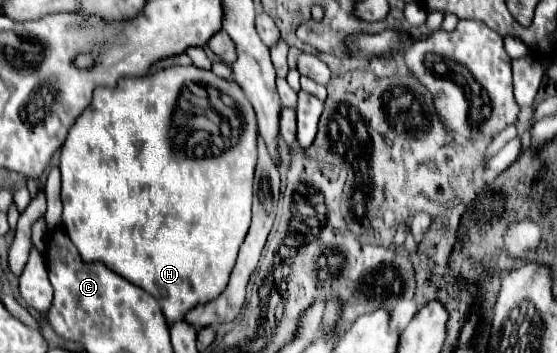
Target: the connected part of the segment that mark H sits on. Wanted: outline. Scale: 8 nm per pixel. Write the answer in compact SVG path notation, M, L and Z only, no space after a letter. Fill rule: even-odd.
M175 65L175 67L165 67L165 69L161 69L161 71L157 71L157 73L155 73L155 75L143 75L143 77L127 77L127 79L121 79L121 81L119 81L119 85L117 85L117 89L97 89L97 91L95 91L95 93L93 93L93 101L91 101L91 105L89 105L89 107L87 107L87 109L85 109L85 111L83 111L83 115L79 115L79 117L77 117L77 121L75 121L75 125L73 125L73 127L71 127L71 129L69 129L69 133L67 133L67 139L65 139L65 143L63 143L63 147L61 147L61 163L59 163L59 167L61 167L61 201L63 201L63 223L65 223L65 227L67 227L67 233L69 233L69 237L71 237L71 241L73 241L73 243L75 243L75 247L77 247L77 249L79 249L79 253L81 253L81 257L83 257L83 259L85 259L85 261L103 261L103 263L105 263L105 265L107 265L107 267L111 267L111 269L113 269L113 271L115 271L115 273L117 273L117 275L121 275L121 277L125 277L125 279L127 279L127 281L131 281L131 283L133 283L133 285L137 285L137 287L141 287L141 289L145 289L145 291L147 291L147 293L149 293L149 295L153 295L153 297L155 297L155 299L157 299L157 303L159 303L159 305L161 305L161 309L163 309L163 315L165 315L165 319L167 319L167 323L177 323L177 321L183 321L183 319L185 319L185 315L187 315L187 313L189 313L189 311L191 311L191 309L193 309L193 307L195 307L195 305L201 305L201 303L209 303L209 301L213 301L213 299L215 299L215 297L217 297L217 295L219 295L219 293L221 293L221 291L223 291L223 289L225 289L225 283L227 283L227 281L229 281L229 273L231 273L231 269L233 269L233 265L235 265L235 259L237 259L237 251L239 251L239 245L241 245L241 243L243 243L243 239L245 239L245 235L247 235L247 229L249 229L249 223L251 223L251 199L253 199L253 179L255 179L255 167L257 167L257 135L259 135L259 131L257 131L257 117L255 117L255 111L253 111L253 107L251 107L251 103L249 103L249 99L245 99L245 93L243 93L243 91L241 91L241 87L237 87L237 83L235 83L235 81L227 81L227 79L221 79L221 77L217 77L217 75L215 75L215 73L213 73L213 71L205 71L205 69L199 69L199 67L195 67L195 65L187 65L187 67L183 67L183 65ZM195 75L209 75L209 85L211 85L211 87L217 87L217 91L225 91L225 93L227 93L227 95L233 95L233 101L235 101L235 103L237 103L237 107L241 107L241 115L243 115L243 119L245 119L245 131L243 131L243 133L241 133L241 139L239 139L239 143L237 143L237 145L235 145L235 147L231 147L231 145L233 145L233 143L235 143L235 141L237 141L237 139L233 139L233 135L231 135L231 141L227 141L227 145L223 145L223 147L225 147L225 149L223 149L223 147L219 147L219 145L209 145L209 139L207 139L207 141L203 141L203 139L201 139L201 141L199 141L199 139L191 139L191 135L195 135L195 129L193 129L193 127L191 127L191 125L189 125L189 123L187 123L187 119L185 119L185 121L183 121L183 119L179 119L179 115L177 115L177 111L173 111L173 109L175 109L175 103L177 103L177 97L179 97L179 91L181 91L181 87L185 87L185 83L187 83L187 81L195 81ZM173 113L175 113L175 125L177 125L177 129L179 129L179 139L183 139L183 149L179 149L179 141L173 141L173 145L171 145L171 117L173 117ZM195 149L197 149L197 151L201 151L201 153L203 153L203 151L207 151L207 153L205 153L205 155L203 155L203 157L199 157L199 155L195 155Z

